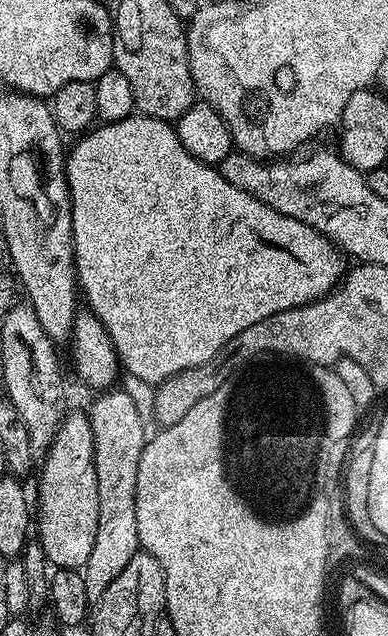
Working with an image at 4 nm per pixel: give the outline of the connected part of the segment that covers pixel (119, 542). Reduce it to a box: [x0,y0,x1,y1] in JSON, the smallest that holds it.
[83,387,147,599]

